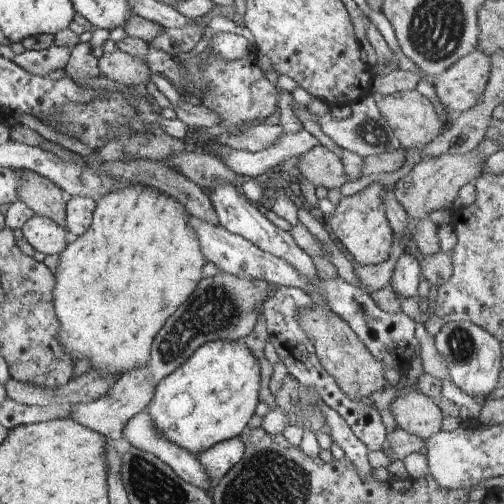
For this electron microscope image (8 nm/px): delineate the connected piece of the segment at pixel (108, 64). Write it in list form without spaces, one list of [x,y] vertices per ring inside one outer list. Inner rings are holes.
[[[118,49],[112,53],[104,53],[100,57],[98,66],[99,71],[112,82],[132,87],[137,84],[146,84],[150,81],[149,77],[152,74],[143,60]]]

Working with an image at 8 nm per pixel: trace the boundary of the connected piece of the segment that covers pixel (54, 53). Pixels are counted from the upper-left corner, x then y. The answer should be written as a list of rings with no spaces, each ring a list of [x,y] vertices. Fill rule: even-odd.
[[[53,44],[47,49],[25,51],[14,55],[12,60],[30,74],[48,77],[50,72],[54,72],[58,68],[65,68],[68,64],[71,50],[70,47],[59,47]]]

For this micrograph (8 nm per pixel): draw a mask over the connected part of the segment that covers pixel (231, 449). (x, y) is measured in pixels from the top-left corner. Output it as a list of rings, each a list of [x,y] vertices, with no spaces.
[[[234,437],[216,443],[214,446],[194,454],[194,456],[207,472],[209,480],[215,483],[242,458],[244,449],[244,443],[238,437]]]

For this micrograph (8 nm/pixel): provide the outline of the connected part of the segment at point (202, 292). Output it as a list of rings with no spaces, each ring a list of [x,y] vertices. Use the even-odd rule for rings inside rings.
[[[224,271],[216,276],[200,279],[196,290],[166,319],[166,324],[155,336],[150,360],[144,366],[122,373],[103,397],[91,403],[73,405],[68,417],[106,438],[124,438],[126,423],[148,408],[158,383],[180,368],[197,348],[216,339],[244,340],[254,330],[256,318],[262,313],[267,287],[267,281],[261,280],[254,284],[251,278],[240,278]]]

